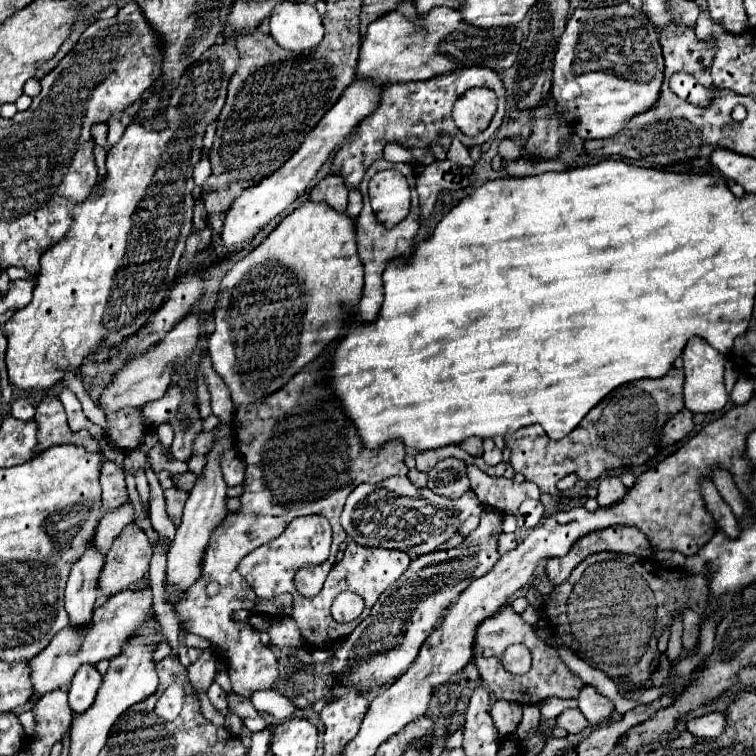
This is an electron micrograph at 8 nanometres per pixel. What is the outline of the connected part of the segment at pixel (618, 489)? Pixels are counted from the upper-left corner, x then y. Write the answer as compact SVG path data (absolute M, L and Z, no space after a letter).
M607 476L599 482L597 488L597 502L599 506L611 506L615 502L619 502L625 496L625 486L621 484L621 480L617 476Z

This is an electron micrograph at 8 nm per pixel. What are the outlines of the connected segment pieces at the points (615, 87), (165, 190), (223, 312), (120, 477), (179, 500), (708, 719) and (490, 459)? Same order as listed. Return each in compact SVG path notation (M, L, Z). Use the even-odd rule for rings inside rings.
M627 2L601 8L577 8L567 20L565 32L559 38L553 64L555 76L551 96L557 102L557 112L563 114L561 118L569 122L575 134L583 140L609 138L621 132L621 128L625 128L633 116L653 108L661 94L663 56L657 30L641 10L631 8Z
M221 42L221 46L225 46L225 56L215 56L215 60L211 56L189 66L177 86L151 88L147 92L133 122L107 154L107 176L99 180L95 192L87 196L85 202L73 206L73 224L69 232L53 244L53 248L43 252L41 268L35 276L33 300L5 322L9 342L7 370L11 384L17 388L51 388L61 382L63 370L75 372L83 358L99 344L117 344L135 334L167 298L167 290L177 276L185 240L193 228L193 168L201 160L205 130L219 118L227 96L227 84L239 64L237 48L229 42ZM165 96L169 104L161 108ZM145 122L165 122L167 126L163 130L151 130Z
M307 200L225 274L213 310L215 330L209 336L209 356L215 372L231 390L233 402L251 404L279 390L293 374L313 362L343 326L341 306L355 306L363 290L363 262L357 252L355 220L333 212L327 204Z
M105 460L101 466L101 490L103 490L103 508L117 508L127 502L127 486L125 474L119 464L113 460Z
M169 488L165 490L165 502L167 502L167 514L169 518L179 524L181 520L181 510L183 510L183 504L187 500L187 492L185 490L179 490L179 488Z
M711 712L711 714L705 714L701 718L687 722L687 730L701 738L717 738L721 736L721 732L725 732L727 724L729 722L727 722L725 712Z
M485 440L485 454L483 454L483 460L485 460L487 464L497 464L497 462L501 462L501 450L495 448L493 440Z

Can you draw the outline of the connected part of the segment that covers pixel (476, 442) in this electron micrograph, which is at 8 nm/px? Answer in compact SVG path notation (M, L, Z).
M477 436L467 438L467 440L461 442L461 448L463 448L465 452L469 452L471 456L481 456L481 454L483 454L483 440L477 438Z

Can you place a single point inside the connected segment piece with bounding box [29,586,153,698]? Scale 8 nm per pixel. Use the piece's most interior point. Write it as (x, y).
(119, 619)

